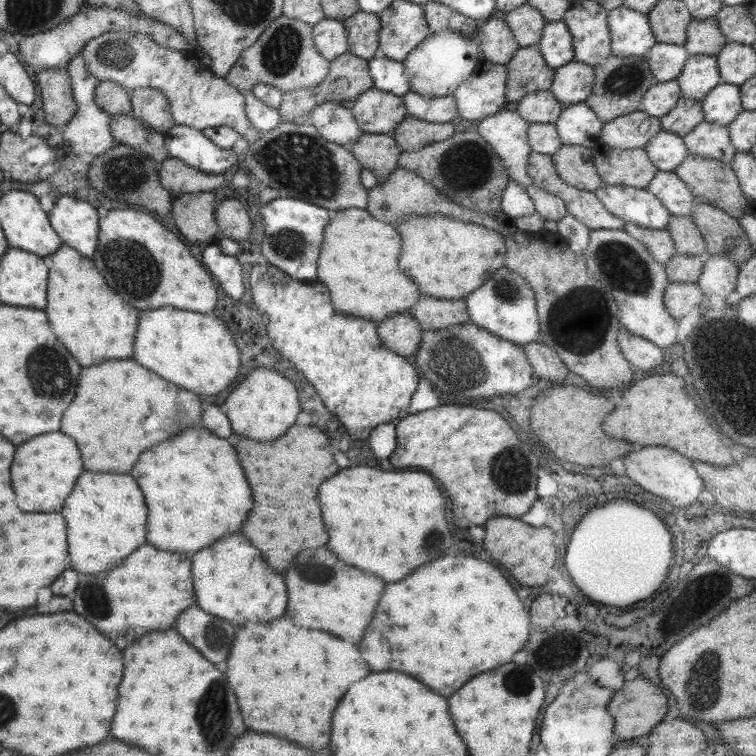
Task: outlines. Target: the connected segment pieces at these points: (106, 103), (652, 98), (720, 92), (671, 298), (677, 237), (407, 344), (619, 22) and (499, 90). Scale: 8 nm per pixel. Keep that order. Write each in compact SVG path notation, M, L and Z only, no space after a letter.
M98 81L94 92L95 104L109 116L130 114L132 110L127 90L113 81Z
M676 79L665 83L651 85L647 92L643 93L640 107L649 116L660 118L673 108L680 97L680 91Z
M720 82L700 101L705 122L728 125L741 112L739 87Z
M667 283L663 292L665 310L675 320L683 318L693 307L699 305L703 292L695 283Z
M669 215L665 230L673 241L676 254L688 257L702 257L704 255L706 242L689 216Z
M393 313L376 325L379 342L399 356L414 355L421 343L419 323L408 313Z
M623 5L608 11L606 16L611 55L645 57L656 43L651 32L648 16Z
M482 54L475 69L452 92L456 102L457 117L480 121L499 112L507 104L507 67L492 64Z

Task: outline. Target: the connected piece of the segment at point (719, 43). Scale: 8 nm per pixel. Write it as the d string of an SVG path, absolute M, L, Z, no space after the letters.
M715 18L691 19L686 28L683 48L688 55L716 56L727 41L718 29Z

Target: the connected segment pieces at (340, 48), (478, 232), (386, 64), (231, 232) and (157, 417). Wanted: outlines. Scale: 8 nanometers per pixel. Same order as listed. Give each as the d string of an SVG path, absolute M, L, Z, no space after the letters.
M324 18L312 26L312 34L314 47L328 61L348 52L347 34L342 21Z
M438 214L409 215L395 224L401 236L399 268L411 278L421 295L436 299L463 299L504 266L503 235L482 226Z
M381 54L368 60L368 74L372 88L402 97L409 91L409 82L402 64L389 60Z
M225 198L215 204L215 222L218 237L234 241L249 240L251 221L247 211L237 199Z
M111 359L79 372L75 398L63 412L59 432L75 440L85 470L125 474L143 450L191 428L199 416L201 402L195 394L161 380L132 359Z

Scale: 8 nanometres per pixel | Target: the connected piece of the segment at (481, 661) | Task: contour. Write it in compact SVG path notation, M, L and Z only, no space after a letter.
M445 556L423 564L395 584L385 584L373 620L361 638L359 652L373 672L393 668L413 676L439 696L449 696L471 676L509 662L511 656L521 650L527 632L527 610L497 568L471 556Z

